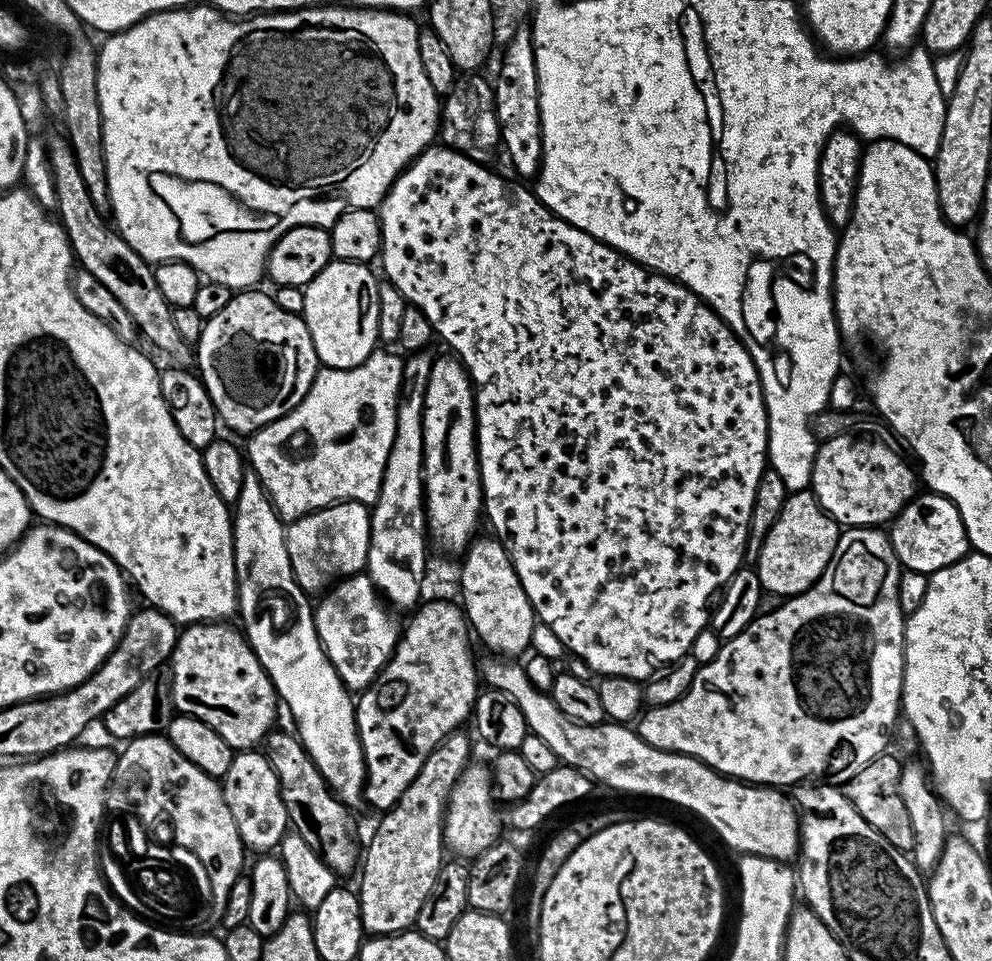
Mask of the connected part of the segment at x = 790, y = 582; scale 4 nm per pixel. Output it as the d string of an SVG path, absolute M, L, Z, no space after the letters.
M805 490L799 493L798 500L800 500L800 540L790 541L785 546L784 552L780 552L779 531L773 530L762 546L758 565L761 589L765 593L773 592L774 595L780 596L779 598L796 596L816 583L816 579L832 561L842 531L841 525L822 510L822 506L811 491Z

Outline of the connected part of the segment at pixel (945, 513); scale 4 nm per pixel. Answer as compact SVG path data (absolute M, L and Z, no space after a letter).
M922 496L909 500L896 519L891 521L890 539L894 554L907 571L931 574L969 555L970 545L956 504L944 496Z

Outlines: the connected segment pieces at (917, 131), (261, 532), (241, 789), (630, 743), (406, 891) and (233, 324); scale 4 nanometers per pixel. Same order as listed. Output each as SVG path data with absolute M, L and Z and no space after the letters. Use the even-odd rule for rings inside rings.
M916 46L913 47L908 53L908 58L900 65L892 68L888 66L878 55L878 53L874 52L871 54L862 54L859 56L851 57L850 64L852 67L857 68L860 73L857 76L852 76L849 78L848 81L845 82L844 85L839 85L838 90L833 91L832 97L830 98L830 117L837 120L837 122L844 122L846 120L849 124L847 124L861 139L865 141L871 142L874 140L883 140L883 139L891 139L896 140L898 143L906 146L910 146L911 149L919 153L920 156L925 156L929 160L933 159L936 154L937 150L940 149L940 142L941 142L941 134L942 130L945 126L945 110L947 108L947 99L945 92L942 92L942 88L940 86L940 82L938 80L938 76L936 74L936 70L934 68L934 64L932 60L934 60L933 55L928 51L927 48L923 46Z
M245 471L232 517L232 553L236 559L238 577L239 623L258 662L272 679L277 697L283 707L284 704L288 707L293 722L297 724L295 735L300 737L304 749L318 766L329 788L349 809L356 810L359 804L365 803L366 773L360 731L356 728L354 696L334 670L320 644L316 634L314 604L308 601L311 600L309 593L304 592L291 568L285 529L285 521L281 520L256 473ZM271 592L285 596L292 607L292 617L281 632L276 629L272 612L264 601Z
M237 751L230 762L230 770L222 777L224 801L234 818L234 826L242 838L245 849L264 854L275 849L289 831L288 811L282 802L278 774L264 757L263 751Z
M492 658L496 660L488 660L485 664L481 663L478 668L479 675L482 677L483 683L485 680L485 685L488 688L497 688L502 690L506 695L511 698L514 703L522 710L522 714L526 718L528 723L528 730L531 735L542 738L542 742L546 742L546 746L550 746L550 750L554 750L557 761L561 765L577 768L579 772L584 773L585 776L591 778L597 785L605 784L608 788L617 788L620 792L633 792L636 796L653 796L656 800L665 800L668 804L681 804L684 808L689 808L696 816L701 816L726 843L729 844L732 848L737 848L737 853L740 854L751 854L754 856L766 856L769 854L780 854L776 852L785 852L786 855L795 857L797 855L798 849L800 847L800 822L798 819L798 809L791 799L788 800L783 796L781 789L776 786L757 786L754 784L749 784L742 780L733 780L730 776L723 776L720 772L716 772L710 766L706 766L698 758L693 756L687 756L681 752L667 752L661 748L655 748L650 746L650 742L646 742L643 738L640 737L639 731L635 727L629 726L624 722L605 722L603 724L579 724L574 722L570 718L566 718L566 714L562 714L562 710L558 710L558 706L553 702L551 695L545 689L536 688L534 682L530 682L527 671L523 667L520 668L516 664L511 664L511 659L508 658Z
M457 730L448 735L440 745L426 758L422 770L414 778L414 782L400 795L400 801L393 808L387 809L372 836L372 841L362 852L362 867L359 869L360 888L360 921L364 923L365 933L395 934L407 932L418 918L418 910L422 910L422 902L432 887L434 878L438 878L440 865L445 863L446 845L444 842L444 814L446 801L452 795L452 787L464 773L470 763L472 744L464 730Z
M240 290L232 295L230 302L226 302L226 306L222 306L222 310L218 310L218 314L207 317L203 321L204 329L200 332L200 341L194 344L194 364L198 369L198 375L204 382L204 389L210 394L212 405L216 408L217 417L221 421L224 420L236 432L244 432L243 434L251 434L257 428L261 428L263 424L269 424L271 420L282 418L288 412L289 408L298 406L298 402L302 398L306 398L306 394L310 390L310 386L314 382L318 369L321 367L318 354L314 350L314 342L310 338L310 330L306 326L303 315L295 316L286 310L282 310L282 306L276 304L275 295L264 292L256 292L260 290Z

